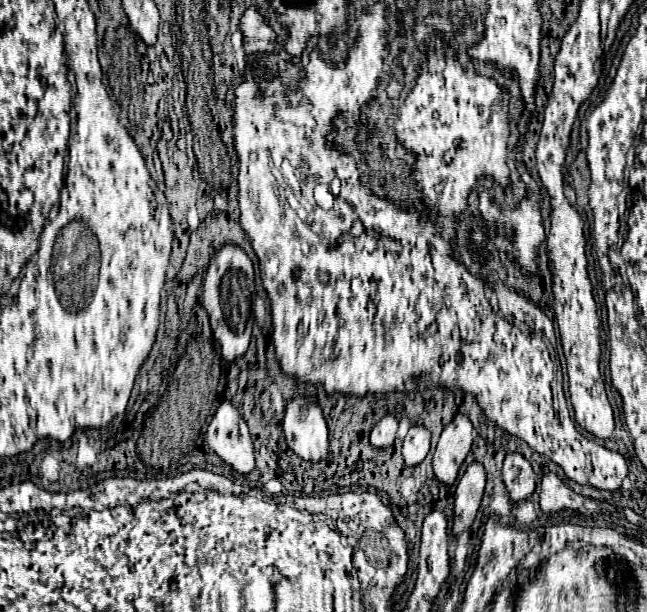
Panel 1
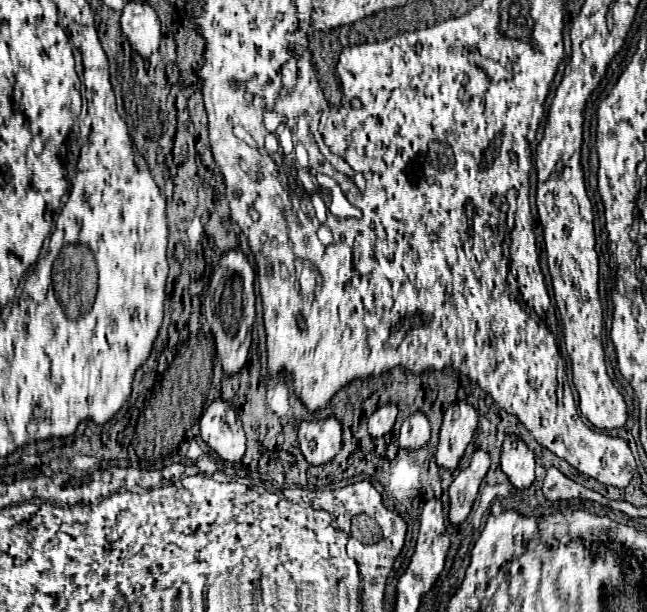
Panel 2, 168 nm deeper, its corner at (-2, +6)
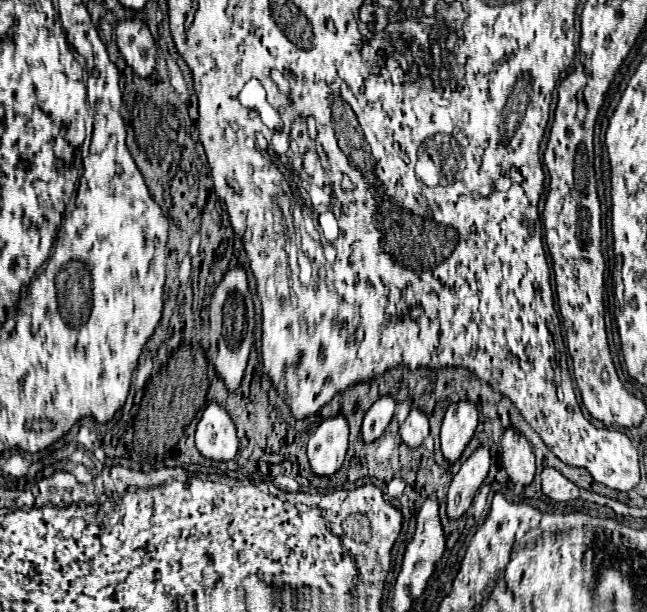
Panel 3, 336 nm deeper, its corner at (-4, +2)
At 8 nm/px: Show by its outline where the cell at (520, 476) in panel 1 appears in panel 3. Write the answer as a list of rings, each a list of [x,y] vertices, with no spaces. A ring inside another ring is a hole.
[[[508,428],[502,438],[502,464],[514,484],[528,486],[534,478],[534,452],[522,432]]]

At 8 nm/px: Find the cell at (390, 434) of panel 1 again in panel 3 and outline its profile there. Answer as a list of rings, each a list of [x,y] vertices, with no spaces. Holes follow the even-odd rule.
[[[380,396],[364,414],[364,422],[362,422],[362,440],[364,442],[374,442],[376,438],[382,436],[382,432],[386,430],[386,426],[392,420],[394,414],[394,398],[392,396]]]

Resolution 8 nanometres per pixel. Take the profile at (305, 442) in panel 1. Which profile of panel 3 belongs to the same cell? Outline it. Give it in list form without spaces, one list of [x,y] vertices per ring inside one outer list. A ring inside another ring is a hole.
[[[344,416],[324,420],[308,440],[308,458],[314,474],[332,476],[348,450],[348,422]]]

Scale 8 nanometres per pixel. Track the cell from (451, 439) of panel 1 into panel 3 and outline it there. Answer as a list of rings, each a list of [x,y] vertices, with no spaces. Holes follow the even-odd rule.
[[[462,400],[448,406],[442,420],[442,432],[440,432],[442,454],[448,462],[456,462],[460,458],[476,426],[478,426],[478,410],[474,404],[470,404],[468,400]]]

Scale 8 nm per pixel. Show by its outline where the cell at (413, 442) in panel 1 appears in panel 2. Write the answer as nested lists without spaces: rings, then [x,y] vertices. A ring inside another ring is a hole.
[[[414,412],[402,424],[398,444],[406,450],[420,450],[430,442],[430,422],[422,412]]]

